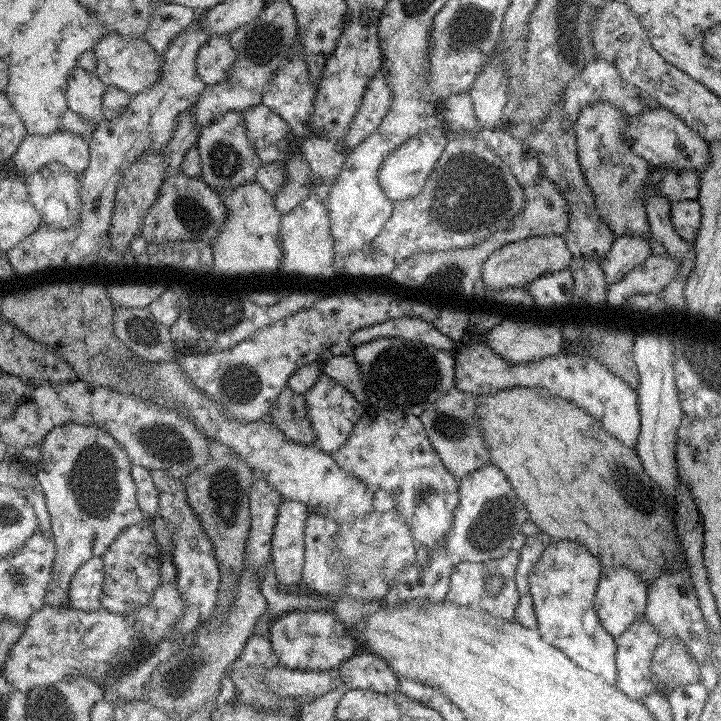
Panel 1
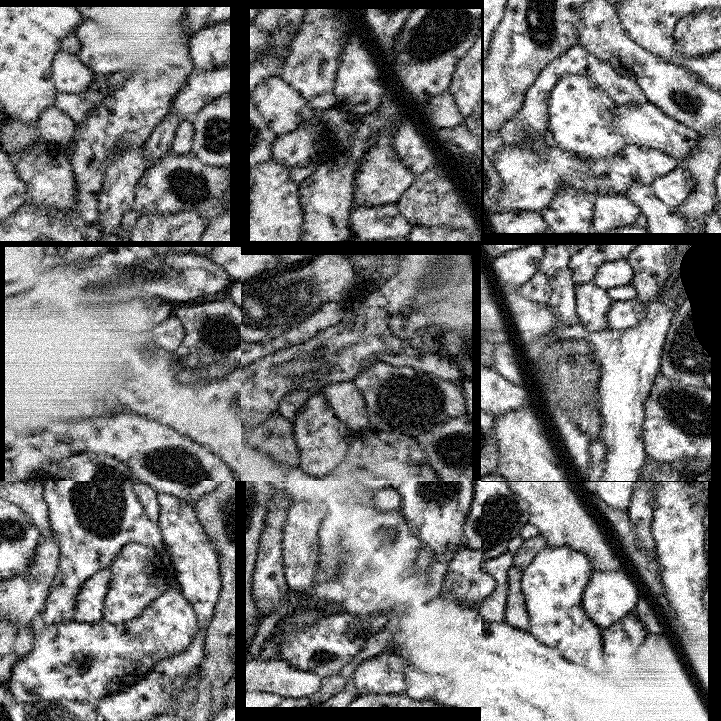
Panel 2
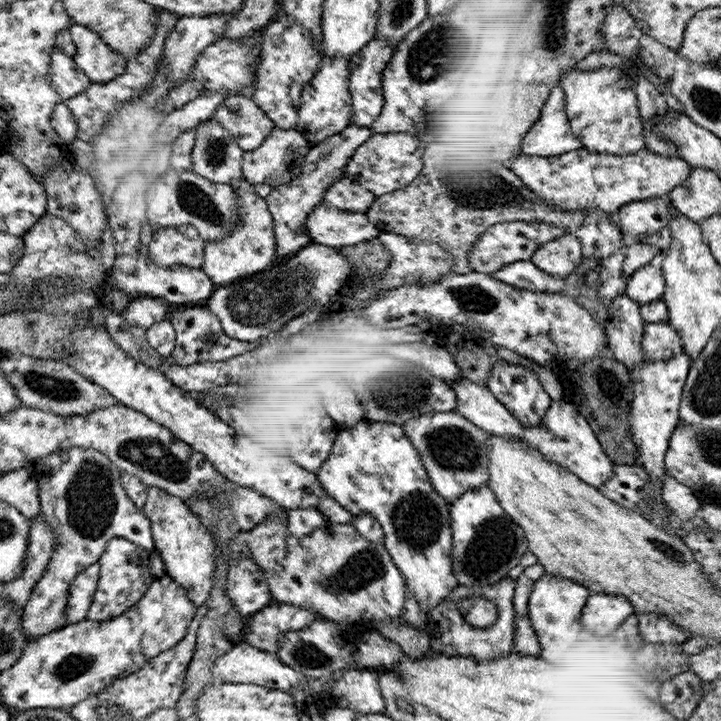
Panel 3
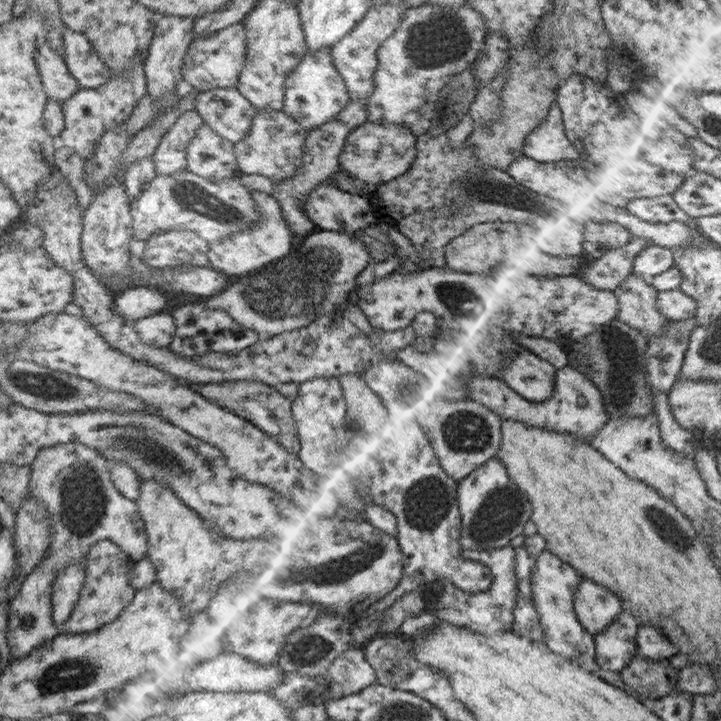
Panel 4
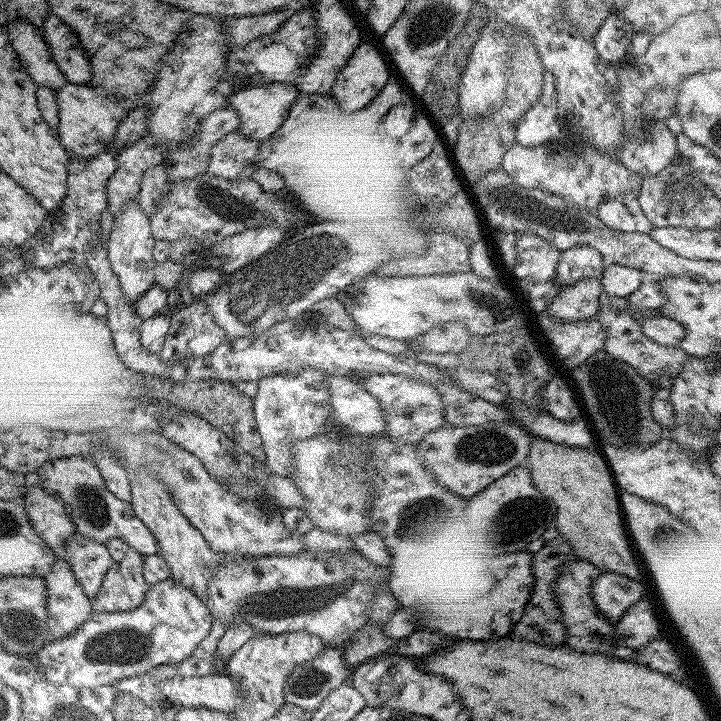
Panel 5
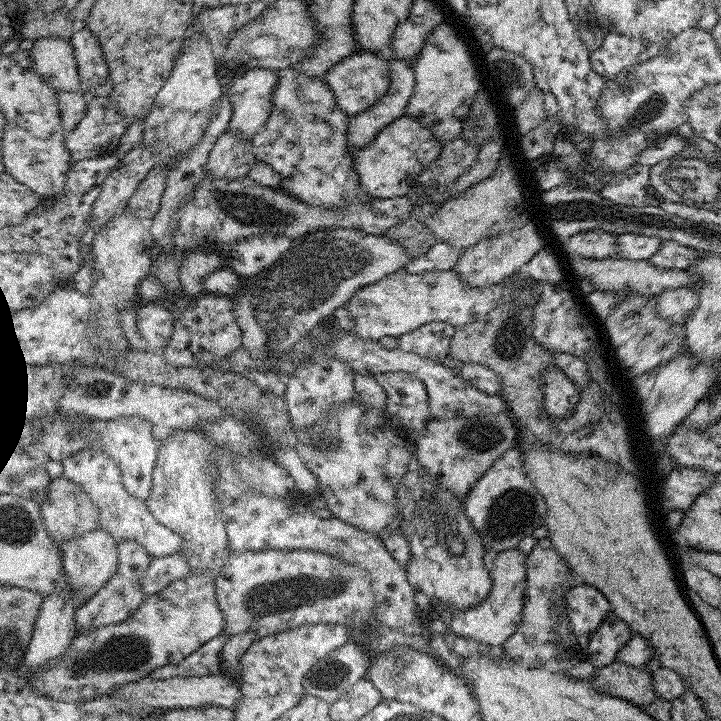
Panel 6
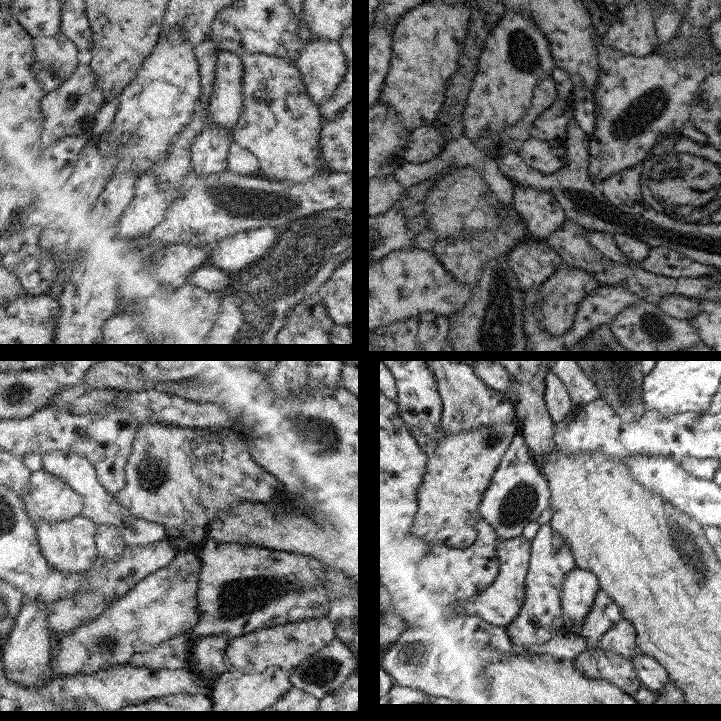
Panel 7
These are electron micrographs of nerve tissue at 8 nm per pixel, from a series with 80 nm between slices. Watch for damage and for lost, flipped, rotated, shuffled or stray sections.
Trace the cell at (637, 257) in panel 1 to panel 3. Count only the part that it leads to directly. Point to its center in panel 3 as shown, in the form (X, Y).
(641, 219)

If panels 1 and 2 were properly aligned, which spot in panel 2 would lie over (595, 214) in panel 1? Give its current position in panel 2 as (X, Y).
(572, 186)

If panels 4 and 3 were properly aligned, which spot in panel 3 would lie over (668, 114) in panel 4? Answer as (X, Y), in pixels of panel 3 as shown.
(665, 95)

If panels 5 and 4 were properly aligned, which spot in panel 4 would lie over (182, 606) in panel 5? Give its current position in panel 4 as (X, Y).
(160, 608)

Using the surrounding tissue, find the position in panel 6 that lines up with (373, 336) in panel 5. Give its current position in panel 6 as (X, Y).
(383, 337)

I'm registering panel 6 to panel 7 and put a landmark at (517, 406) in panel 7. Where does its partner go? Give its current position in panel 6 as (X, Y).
(512, 410)

